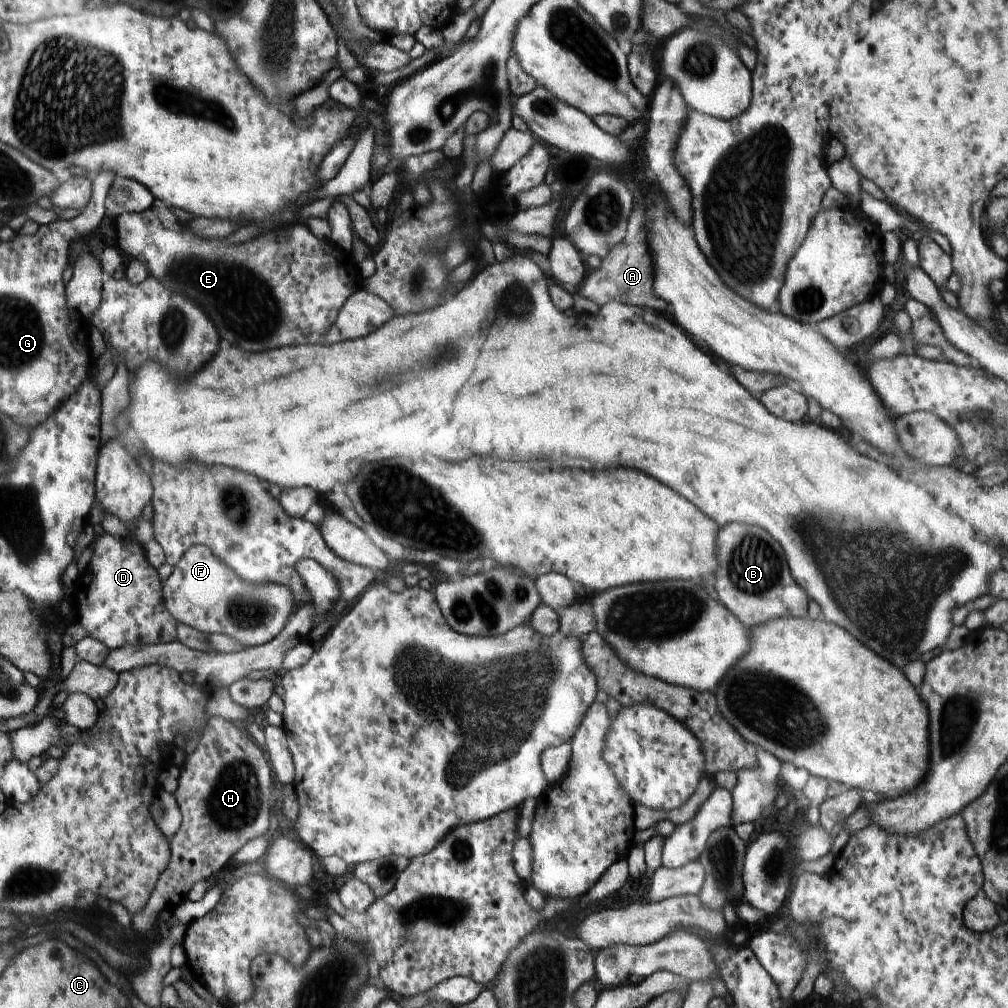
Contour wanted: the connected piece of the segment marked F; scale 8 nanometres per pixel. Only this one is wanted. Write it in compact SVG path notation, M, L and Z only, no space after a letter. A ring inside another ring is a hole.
M200 543L192 546L190 550L185 552L184 556L180 560L177 560L169 578L163 583L163 599L168 612L170 612L176 621L182 622L182 624L188 624L188 626L192 626L192 628L196 628L196 630L204 632L205 635L210 633L220 633L228 635L230 638L235 638L245 647L257 647L269 643L272 639L276 639L283 631L282 628L286 628L286 622L290 620L290 614L292 614L292 600L294 600L294 596L292 596L292 590L288 588L288 585L280 583L264 583L259 585L243 579L241 576L238 576L238 573L234 572L222 559L215 556L214 552L211 551L211 548L208 545Z

